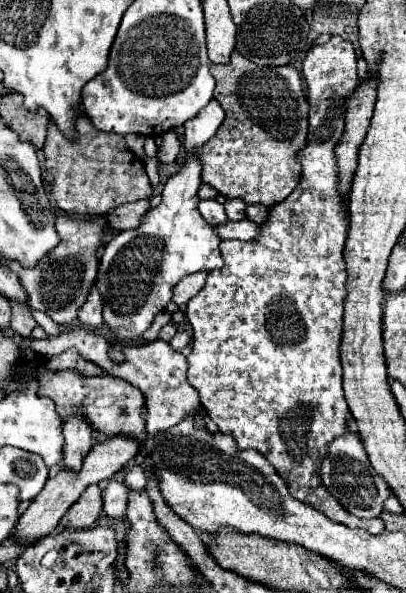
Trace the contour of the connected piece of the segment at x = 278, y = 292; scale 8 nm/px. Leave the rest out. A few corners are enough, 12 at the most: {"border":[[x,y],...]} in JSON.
{"border":[[334,35],[302,63],[302,181],[188,301],[188,381],[290,495],[348,431],[346,199],[358,87]]}

